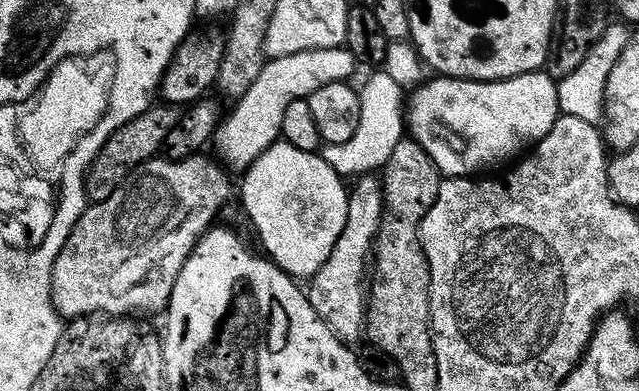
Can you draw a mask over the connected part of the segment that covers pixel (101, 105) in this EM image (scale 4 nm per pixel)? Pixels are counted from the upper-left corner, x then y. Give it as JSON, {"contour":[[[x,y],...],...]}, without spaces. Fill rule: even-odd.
{"contour":[[[109,51],[66,57],[46,76],[33,98],[34,106],[16,125],[25,156],[39,170],[57,170],[65,157],[74,153],[77,141],[106,113],[112,82],[114,55]]]}

